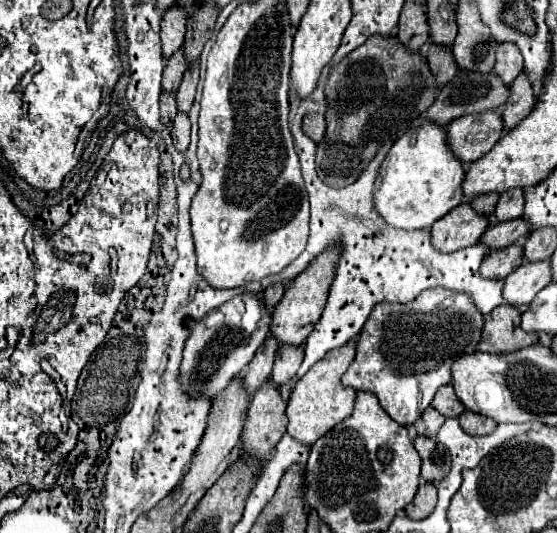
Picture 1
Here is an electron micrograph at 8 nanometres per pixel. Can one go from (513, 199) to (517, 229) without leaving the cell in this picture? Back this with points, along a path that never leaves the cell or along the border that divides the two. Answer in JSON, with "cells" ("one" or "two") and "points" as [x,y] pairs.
{"cells":"two","points":[[497,224],[502,223],[503,221],[512,221],[513,219],[518,219],[519,217],[524,216]]}

